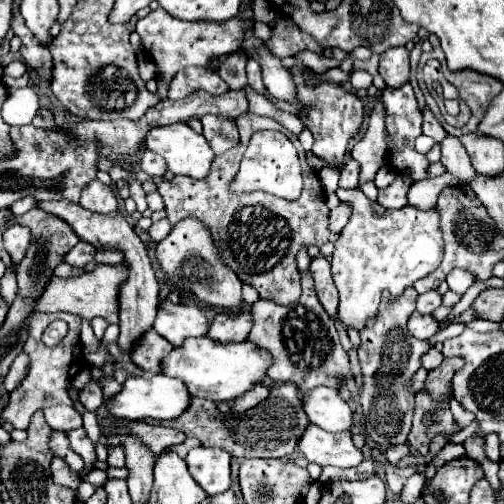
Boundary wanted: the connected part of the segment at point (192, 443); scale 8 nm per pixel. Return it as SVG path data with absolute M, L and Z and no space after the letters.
M187 438L183 443L168 447L167 450L175 452L181 459L185 459L188 452L195 448L195 446L201 446L199 440L191 440L191 438Z

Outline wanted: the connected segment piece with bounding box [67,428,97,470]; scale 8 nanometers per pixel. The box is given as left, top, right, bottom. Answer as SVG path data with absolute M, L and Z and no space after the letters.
M77 428L77 430L67 432L67 436L69 436L69 444L71 444L71 448L73 448L77 454L81 454L81 458L83 458L84 461L84 467L89 468L89 470L95 468L97 454L95 454L95 446L91 444L87 432L85 432L83 428Z

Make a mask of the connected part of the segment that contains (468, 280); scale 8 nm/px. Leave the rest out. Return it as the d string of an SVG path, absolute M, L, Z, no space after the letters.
M455 268L448 274L446 282L451 291L463 295L474 283L474 276L465 270Z

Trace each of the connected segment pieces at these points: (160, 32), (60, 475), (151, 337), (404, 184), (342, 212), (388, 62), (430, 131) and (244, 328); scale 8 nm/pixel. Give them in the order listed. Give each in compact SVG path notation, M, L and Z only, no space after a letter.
M157 8L147 18L137 20L137 34L141 36L141 44L151 54L151 58L157 66L157 78L155 78L157 80L157 98L159 100L167 98L169 84L179 70L189 68L189 66L205 66L213 56L225 56L225 54L239 50L243 44L247 26L249 26L249 22L239 16L227 20L227 22L211 22L211 20L185 22L185 20L169 16L163 8Z
M53 456L53 460L51 460L51 470L53 470L53 482L55 482L55 484L69 486L71 490L75 490L75 488L77 488L79 480L81 480L81 478L79 478L79 474L75 474L75 472L67 470L65 462L63 462L59 456Z
M151 328L131 348L129 358L143 370L159 372L159 360L163 360L163 356L167 356L167 352L171 352L171 348L173 346Z
M397 176L391 186L379 190L377 202L385 208L403 208L407 206L407 190L413 184L413 180L407 180L407 176Z
M341 202L337 208L330 211L329 229L331 232L339 232L347 220L351 216L351 204L349 202Z
M391 48L379 58L379 74L391 88L403 86L409 80L409 50Z
M429 108L423 110L423 134L431 136L435 142L439 142L447 132L443 130L443 126L439 124L439 120L433 116L433 112Z
M241 310L237 314L217 314L209 326L207 338L217 342L243 342L251 330L251 312Z

